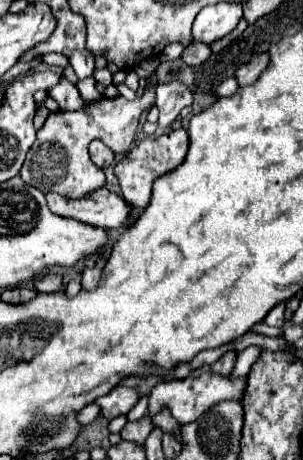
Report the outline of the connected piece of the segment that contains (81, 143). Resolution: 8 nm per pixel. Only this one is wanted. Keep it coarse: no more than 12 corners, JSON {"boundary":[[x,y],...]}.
{"boundary":[[150,88],[50,114],[22,180],[80,198],[106,184],[90,160],[98,138],[124,156]]}

